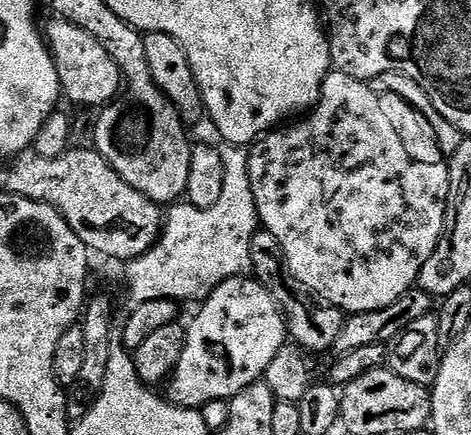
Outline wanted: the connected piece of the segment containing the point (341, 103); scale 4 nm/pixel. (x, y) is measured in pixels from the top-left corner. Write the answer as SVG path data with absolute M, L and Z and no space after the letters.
M333 70L329 72L328 79L324 82L324 92L320 95L316 107L303 118L260 137L255 144L251 145L248 156L250 183L254 190L254 198L257 200L257 212L260 215L263 231L274 234L274 238L278 238L282 246L282 259L288 271L294 274L294 278L302 282L302 286L326 298L326 302L341 308L346 314L382 310L386 306L394 306L398 298L402 298L417 287L420 271L434 254L439 240L443 238L450 194L449 157L445 156L436 141L430 122L417 108L411 108L399 96L378 93L365 81L355 80Z

